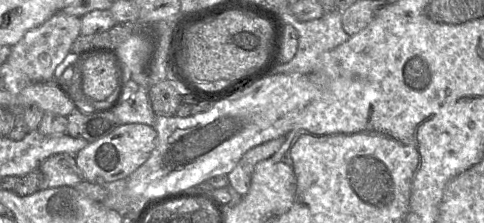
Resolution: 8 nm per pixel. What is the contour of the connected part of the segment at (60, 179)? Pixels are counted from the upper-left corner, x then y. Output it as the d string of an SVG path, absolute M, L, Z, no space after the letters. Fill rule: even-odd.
M59 153L48 157L42 162L39 170L44 175L47 188L74 187L84 180L75 157L66 153Z

